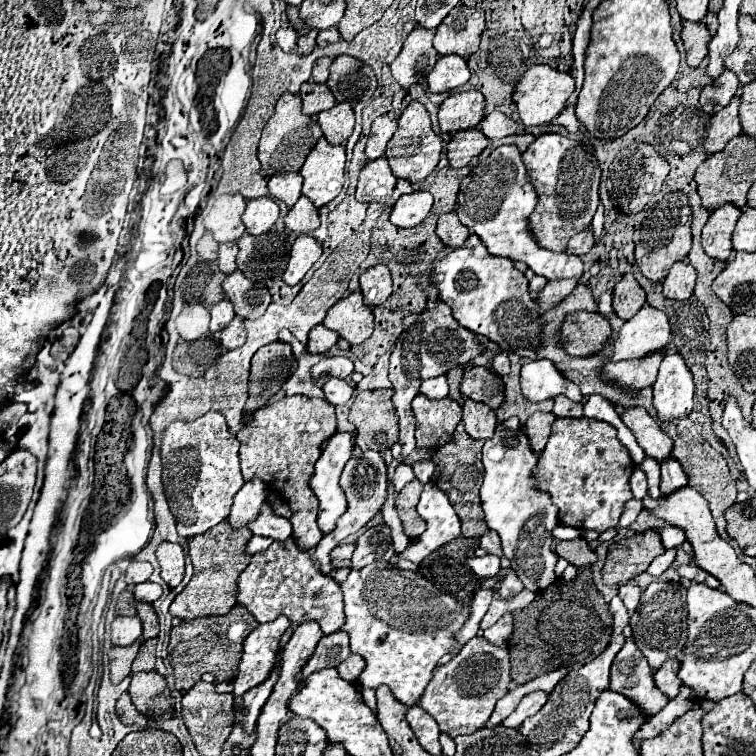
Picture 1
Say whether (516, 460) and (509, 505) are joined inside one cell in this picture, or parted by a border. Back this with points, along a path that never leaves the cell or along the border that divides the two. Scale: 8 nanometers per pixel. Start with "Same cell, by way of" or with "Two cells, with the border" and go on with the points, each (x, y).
Same cell, by way of (509, 483)

